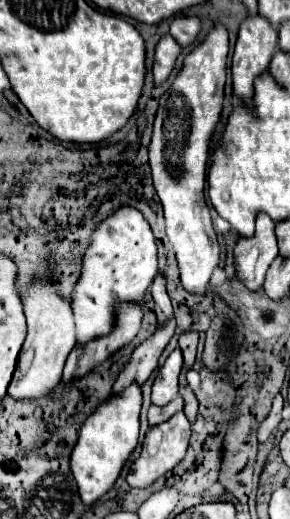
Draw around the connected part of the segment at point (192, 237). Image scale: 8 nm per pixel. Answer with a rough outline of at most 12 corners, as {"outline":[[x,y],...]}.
{"outline":[[228,33],[162,95],[148,147],[166,235],[204,297],[220,245],[204,199]]}

